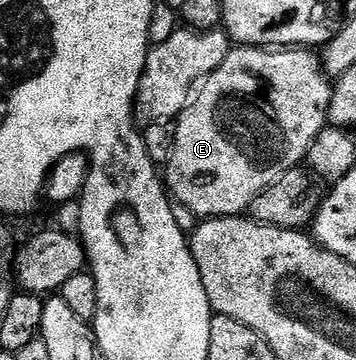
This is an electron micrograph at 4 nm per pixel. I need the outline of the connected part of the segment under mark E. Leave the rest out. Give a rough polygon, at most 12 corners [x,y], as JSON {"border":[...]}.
{"border":[[237,47],[175,121],[168,192],[244,214],[308,158],[333,85]]}

